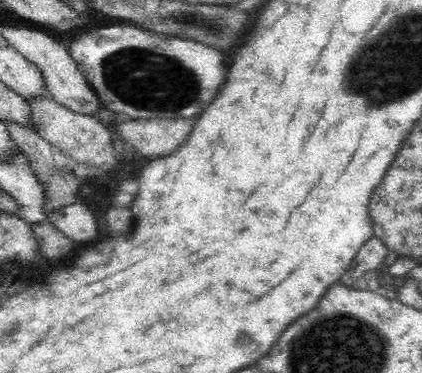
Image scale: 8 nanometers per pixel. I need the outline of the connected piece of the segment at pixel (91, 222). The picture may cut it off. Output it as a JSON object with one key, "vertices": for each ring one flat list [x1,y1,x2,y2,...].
{"vertices":[[84,201,72,203,69,207,59,209,59,213,46,216,53,225,56,225,69,239,77,245,87,241,99,239,97,234,97,218,92,209]]}

